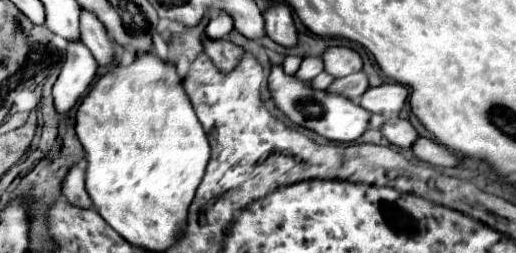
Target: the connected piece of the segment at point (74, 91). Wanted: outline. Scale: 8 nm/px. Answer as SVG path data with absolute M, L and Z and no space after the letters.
M81 40L67 44L67 58L61 68L61 74L53 86L55 108L63 114L69 112L81 96L87 94L91 82L97 74L97 62L89 48Z

